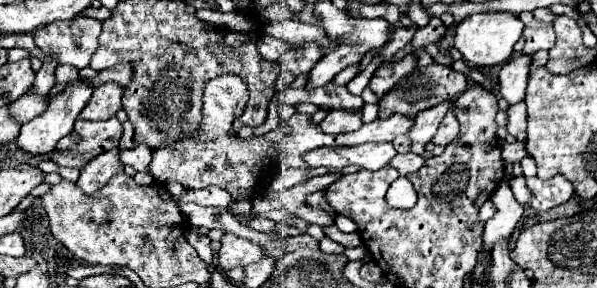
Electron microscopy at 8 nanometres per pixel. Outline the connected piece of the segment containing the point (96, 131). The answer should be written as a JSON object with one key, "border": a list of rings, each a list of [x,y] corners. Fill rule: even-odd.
{"border":[[[116,117],[108,121],[78,119],[74,131],[62,137],[56,145],[56,149],[64,147],[64,153],[60,157],[52,157],[52,161],[62,167],[82,169],[86,161],[118,147],[120,137],[122,137],[122,123]]]}

